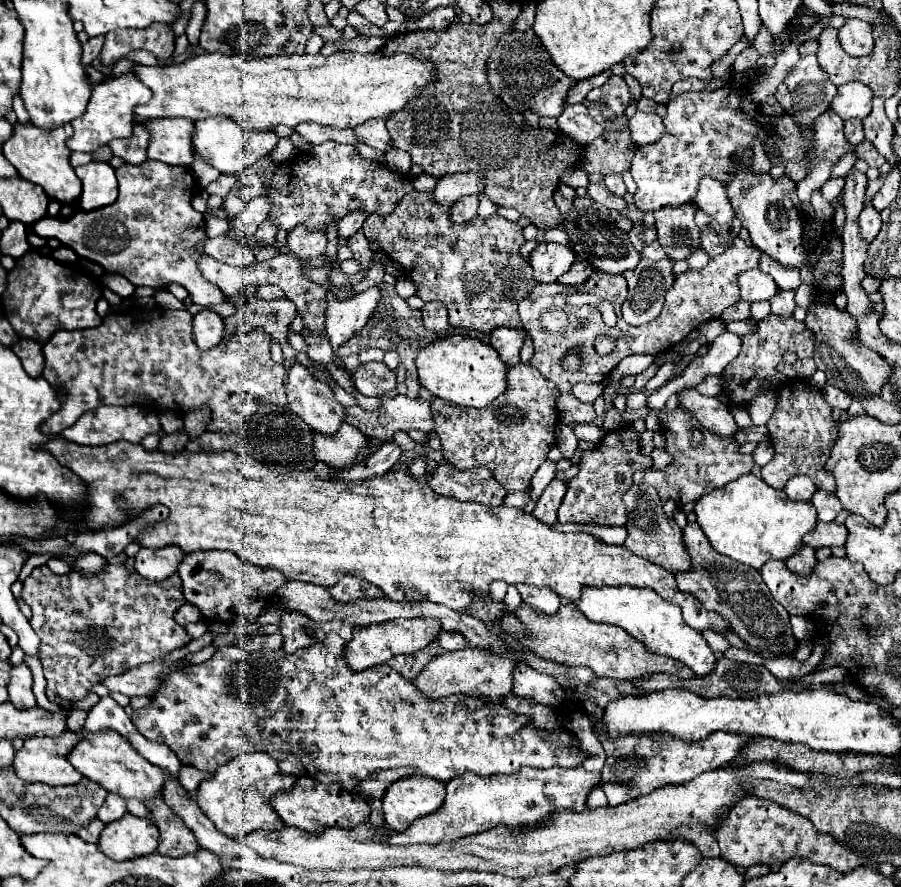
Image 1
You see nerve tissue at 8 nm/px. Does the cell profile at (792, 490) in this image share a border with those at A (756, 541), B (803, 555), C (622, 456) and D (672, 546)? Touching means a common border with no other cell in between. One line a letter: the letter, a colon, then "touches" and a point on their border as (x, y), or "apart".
A: touches (794, 500)
B: apart
C: apart
D: apart

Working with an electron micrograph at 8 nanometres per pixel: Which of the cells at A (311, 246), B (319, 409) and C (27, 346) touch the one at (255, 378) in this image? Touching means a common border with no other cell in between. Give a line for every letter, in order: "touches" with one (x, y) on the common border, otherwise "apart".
A: apart
B: touches (285, 388)
C: touches (44, 358)

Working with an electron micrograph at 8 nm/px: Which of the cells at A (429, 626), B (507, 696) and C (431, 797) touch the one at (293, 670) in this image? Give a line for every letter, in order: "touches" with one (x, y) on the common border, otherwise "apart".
A: touches (354, 670)
B: touches (447, 697)
C: touches (431, 777)

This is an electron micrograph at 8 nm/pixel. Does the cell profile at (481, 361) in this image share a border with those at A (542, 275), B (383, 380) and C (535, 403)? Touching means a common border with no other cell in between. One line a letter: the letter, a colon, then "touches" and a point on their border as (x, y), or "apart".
A: apart
B: apart
C: touches (477, 407)

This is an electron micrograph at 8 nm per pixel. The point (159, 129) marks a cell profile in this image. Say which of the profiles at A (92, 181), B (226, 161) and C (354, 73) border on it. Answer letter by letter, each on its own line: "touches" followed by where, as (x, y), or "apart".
A: apart
B: touches (192, 140)
C: touches (171, 117)

